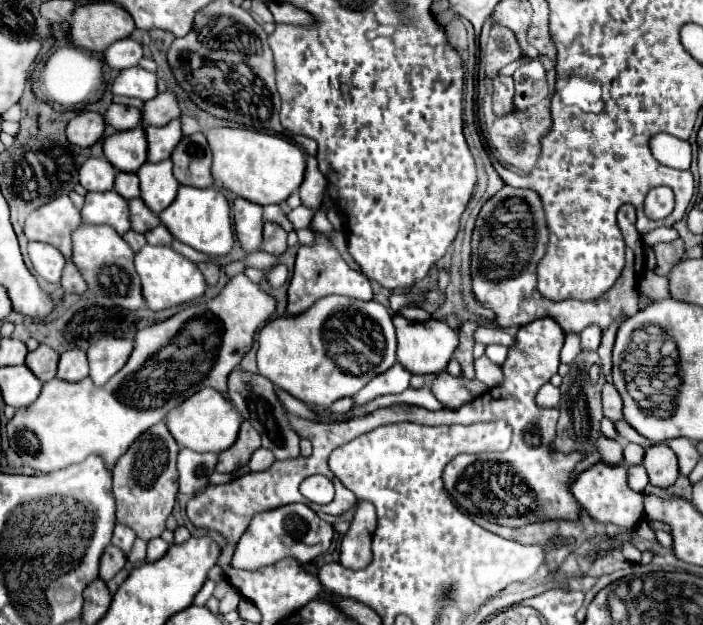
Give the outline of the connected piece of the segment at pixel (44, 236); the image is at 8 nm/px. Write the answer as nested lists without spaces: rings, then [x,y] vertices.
[[[68,196],[54,198],[46,206],[36,208],[24,222],[24,234],[28,240],[38,240],[56,246],[68,260],[72,254],[70,234],[82,222],[80,210]]]

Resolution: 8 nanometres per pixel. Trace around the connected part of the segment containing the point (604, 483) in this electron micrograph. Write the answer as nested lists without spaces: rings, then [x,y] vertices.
[[[604,462],[592,466],[590,470],[582,472],[576,482],[571,484],[570,491],[579,504],[590,514],[594,522],[600,524],[614,524],[626,530],[632,530],[644,518],[644,496],[630,490],[626,482],[626,466],[608,466]]]

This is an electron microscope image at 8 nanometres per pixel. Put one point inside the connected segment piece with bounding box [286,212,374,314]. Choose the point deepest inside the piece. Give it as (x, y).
(320, 271)

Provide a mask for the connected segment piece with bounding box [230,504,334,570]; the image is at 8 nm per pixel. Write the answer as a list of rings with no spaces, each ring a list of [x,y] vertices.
[[[286,504],[274,510],[260,512],[252,518],[248,530],[242,534],[240,542],[234,548],[234,556],[230,560],[232,568],[240,570],[260,570],[264,566],[272,566],[274,562],[290,556],[294,542],[302,544],[324,544],[332,542],[332,526],[324,522],[312,508],[306,504]]]

